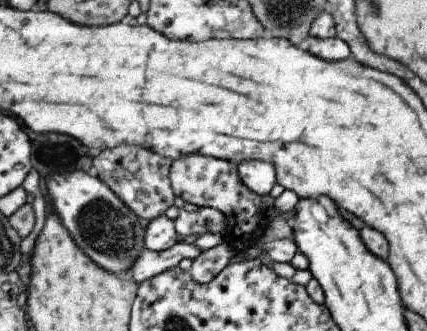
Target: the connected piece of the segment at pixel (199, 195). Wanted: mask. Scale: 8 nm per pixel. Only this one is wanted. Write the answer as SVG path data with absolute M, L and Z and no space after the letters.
M190 154L175 159L170 168L170 183L175 196L198 207L211 207L225 215L223 240L232 246L236 254L249 250L263 239L273 210L265 210L265 198L243 184L238 165L207 155Z

